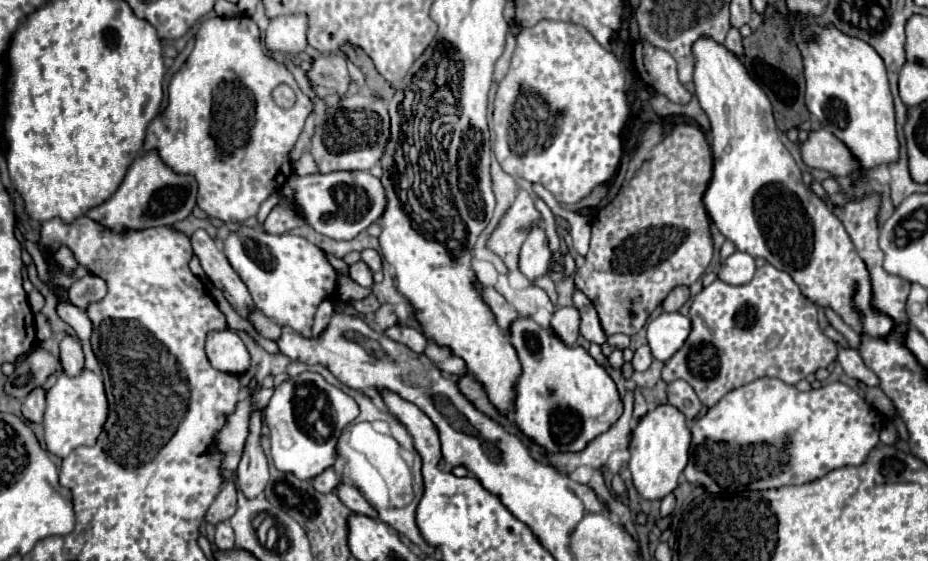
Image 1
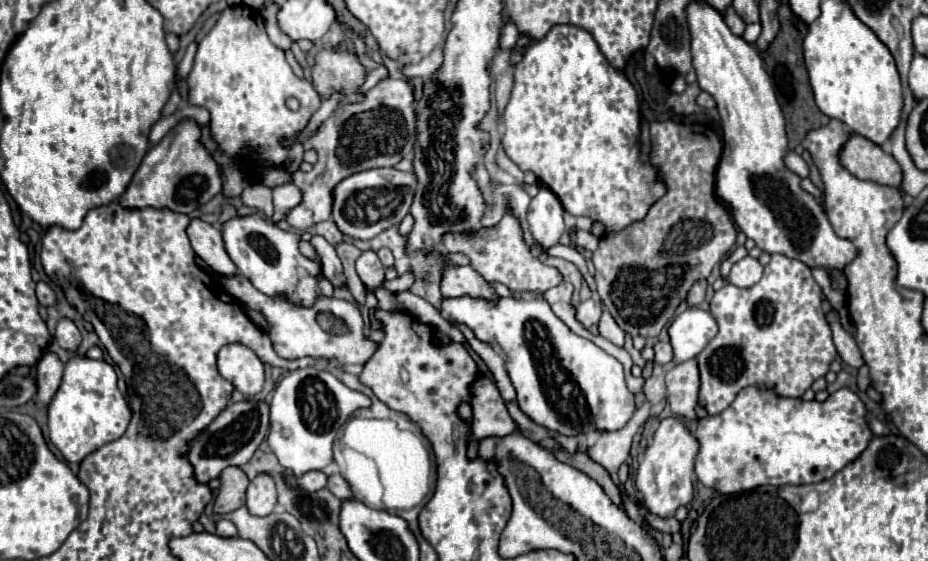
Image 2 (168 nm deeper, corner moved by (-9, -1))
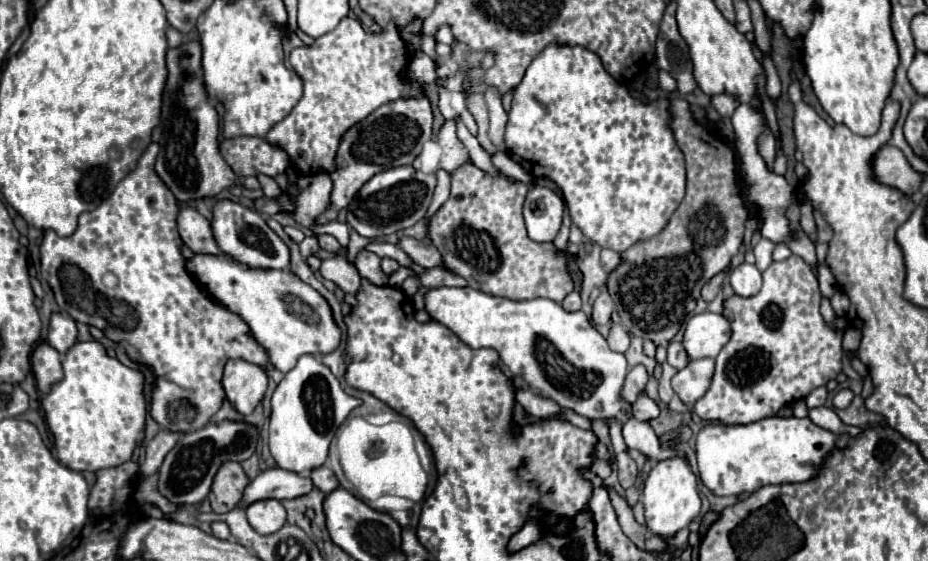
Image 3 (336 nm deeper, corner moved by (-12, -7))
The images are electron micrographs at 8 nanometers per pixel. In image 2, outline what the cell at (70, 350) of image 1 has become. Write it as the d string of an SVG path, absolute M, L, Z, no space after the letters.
M62 319L58 323L54 337L58 339L58 345L62 349L68 349L68 351L76 351L80 347L80 341L82 341L78 327L70 319Z

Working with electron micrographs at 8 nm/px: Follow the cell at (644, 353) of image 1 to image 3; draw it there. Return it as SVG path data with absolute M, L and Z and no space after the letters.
M673 341L673 343L667 347L667 351L669 351L667 363L673 365L675 369L683 369L683 367L689 363L689 355L687 355L687 351L685 351L685 347L683 347L681 341Z

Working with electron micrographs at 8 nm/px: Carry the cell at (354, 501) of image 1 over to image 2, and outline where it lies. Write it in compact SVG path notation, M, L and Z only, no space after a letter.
M330 475L328 477L328 489L340 499L340 501L348 501L352 499L352 491L350 491L350 485L344 481L342 475Z

